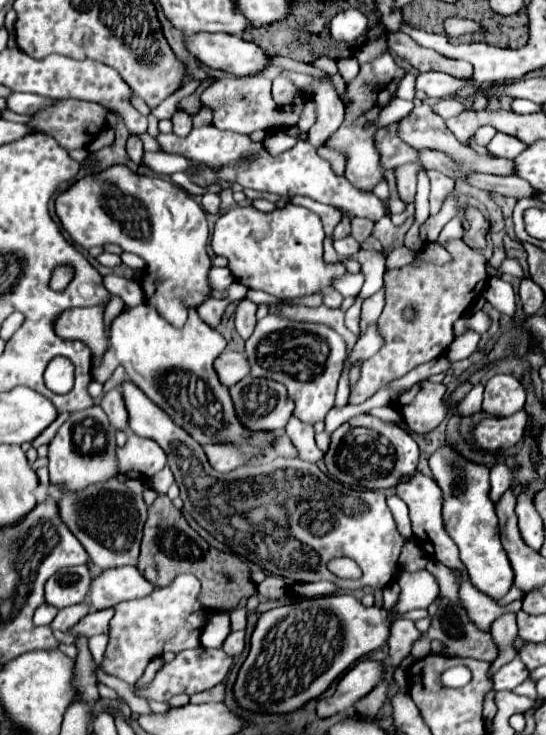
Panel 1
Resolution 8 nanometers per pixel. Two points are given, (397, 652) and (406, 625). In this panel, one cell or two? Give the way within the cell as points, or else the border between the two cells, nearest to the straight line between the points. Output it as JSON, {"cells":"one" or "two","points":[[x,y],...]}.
{"cells":"one","points":[[405,642]]}

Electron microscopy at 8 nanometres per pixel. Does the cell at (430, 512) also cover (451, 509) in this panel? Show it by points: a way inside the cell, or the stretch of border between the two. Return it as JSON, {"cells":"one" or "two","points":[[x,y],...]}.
{"cells":"two","points":[[431,477],[442,491],[443,504],[441,513],[444,528],[448,536],[451,536],[456,546],[458,546],[460,560],[464,563]]}

